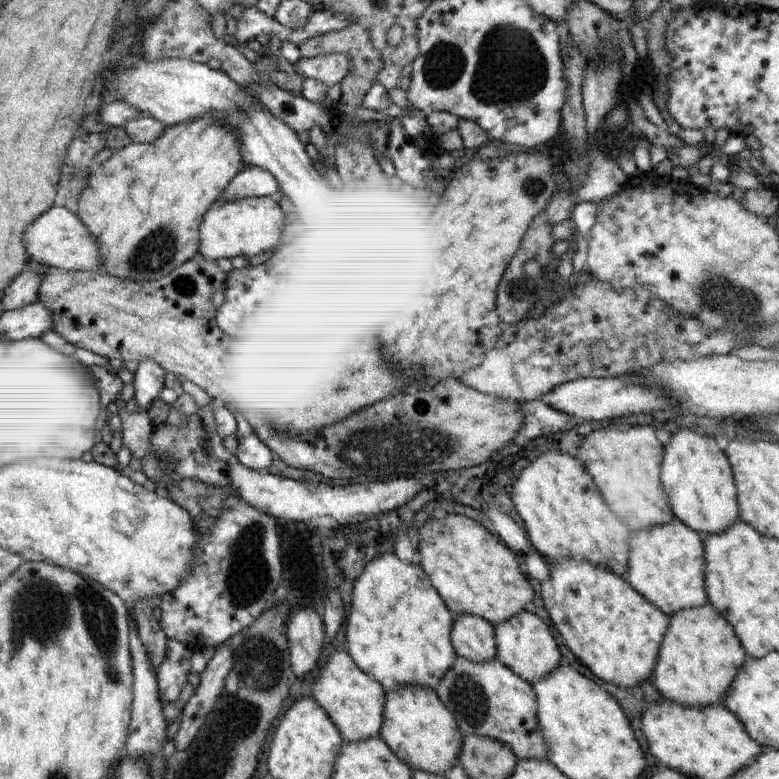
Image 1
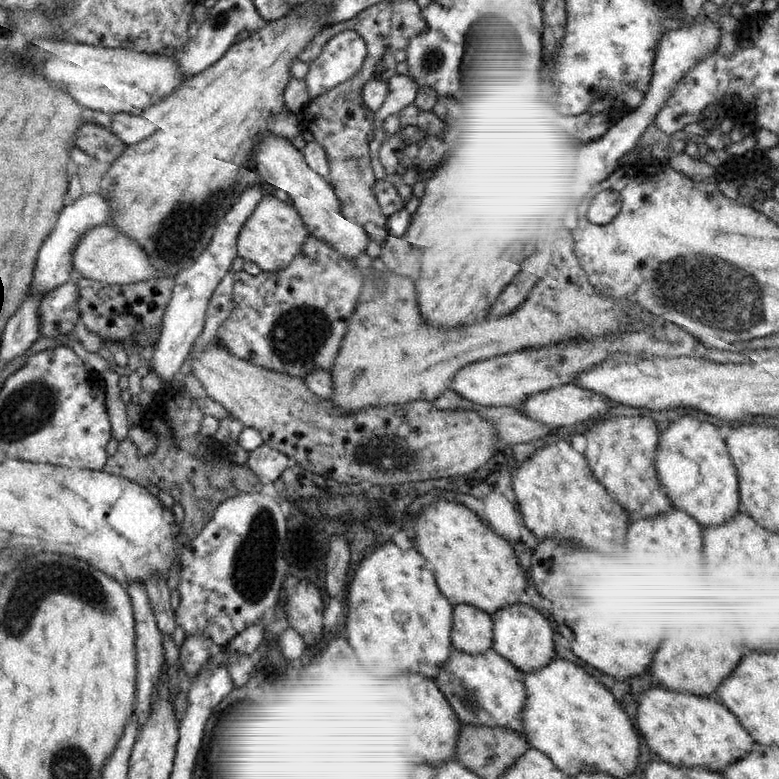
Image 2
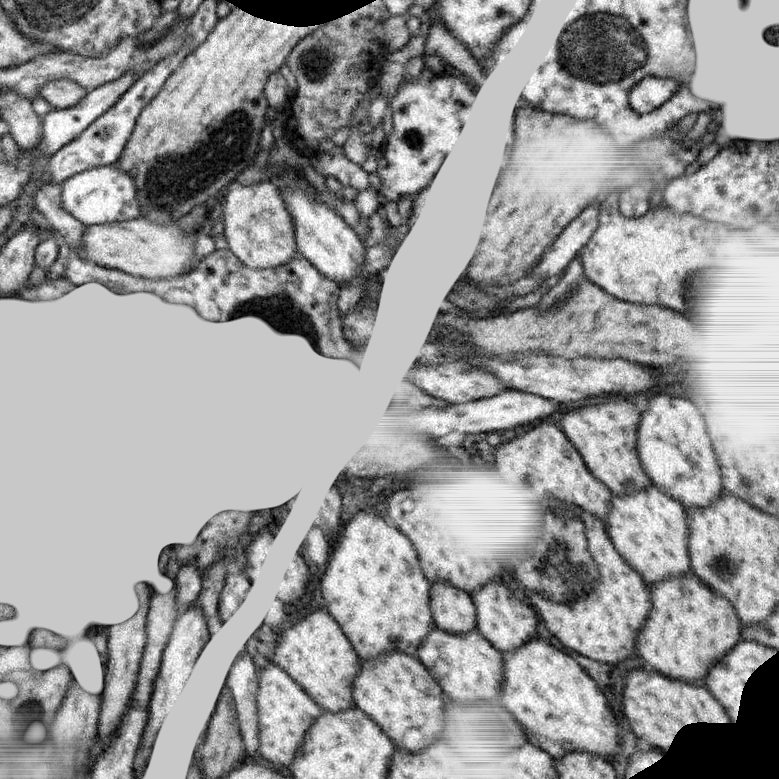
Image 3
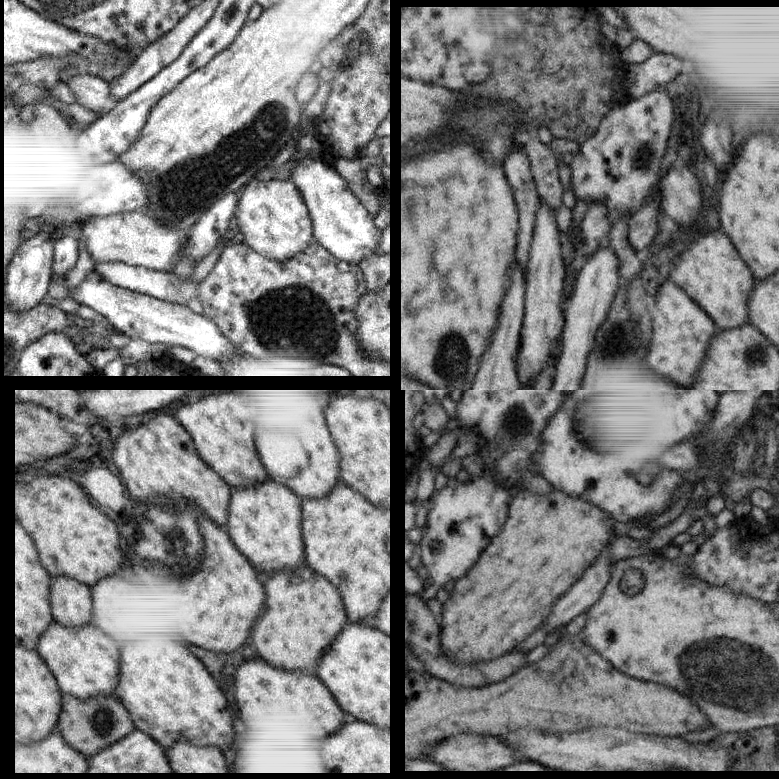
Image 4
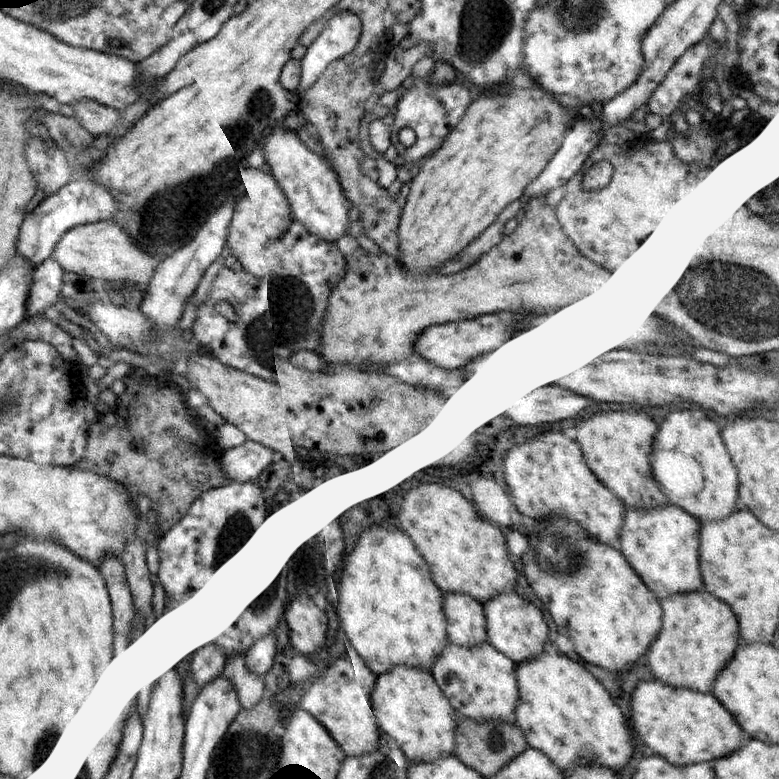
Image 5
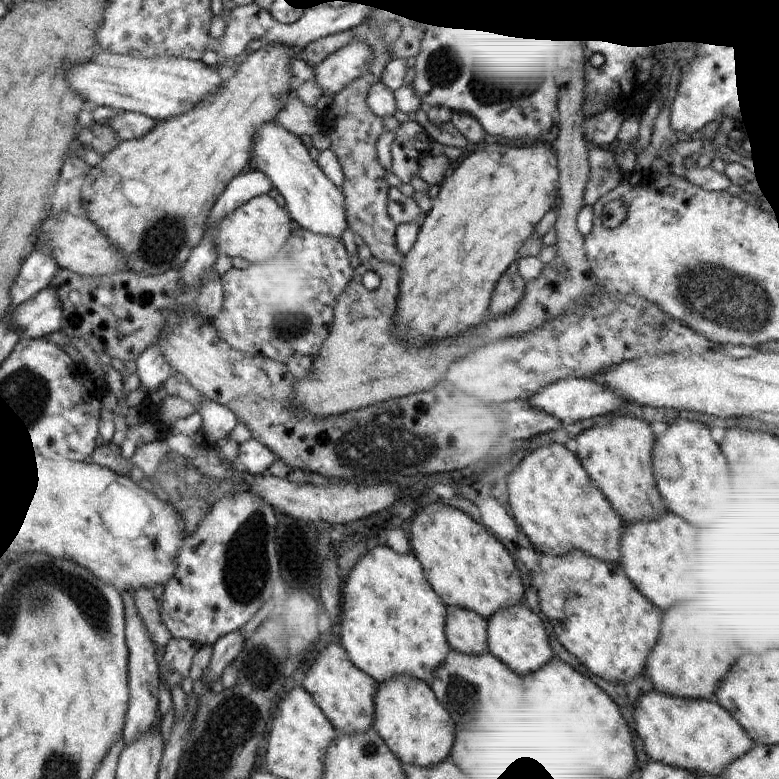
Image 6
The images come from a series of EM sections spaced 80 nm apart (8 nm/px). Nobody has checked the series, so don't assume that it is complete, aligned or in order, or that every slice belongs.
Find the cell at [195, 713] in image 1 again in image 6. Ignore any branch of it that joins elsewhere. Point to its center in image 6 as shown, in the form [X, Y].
[227, 648]

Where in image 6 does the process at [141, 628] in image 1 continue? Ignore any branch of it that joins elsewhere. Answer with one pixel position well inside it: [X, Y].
[150, 615]

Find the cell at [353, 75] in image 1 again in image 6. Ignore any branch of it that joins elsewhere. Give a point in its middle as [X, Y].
[354, 131]

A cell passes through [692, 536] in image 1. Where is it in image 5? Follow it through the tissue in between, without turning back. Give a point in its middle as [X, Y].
[661, 546]

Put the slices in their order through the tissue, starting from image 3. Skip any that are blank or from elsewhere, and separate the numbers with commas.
3, 4, 5, 2, 6, 1

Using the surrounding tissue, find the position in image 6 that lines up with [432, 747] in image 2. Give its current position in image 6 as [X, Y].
[421, 742]

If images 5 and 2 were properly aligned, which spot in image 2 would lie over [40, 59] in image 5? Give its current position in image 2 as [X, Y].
[60, 64]

